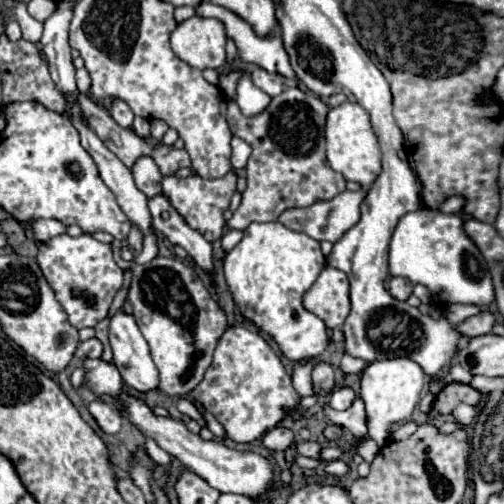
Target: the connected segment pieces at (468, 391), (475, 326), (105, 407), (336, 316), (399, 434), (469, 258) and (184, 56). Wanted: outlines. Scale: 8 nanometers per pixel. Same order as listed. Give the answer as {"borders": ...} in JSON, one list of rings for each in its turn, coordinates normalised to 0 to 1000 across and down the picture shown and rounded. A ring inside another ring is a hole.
{"borders":[[[[897,758],[897,762],[885,762],[873,774],[873,782],[861,794],[857,813],[869,817],[869,821],[893,821],[917,798],[933,802],[933,806],[944,806],[952,798],[952,790],[956,790],[956,782],[948,774],[940,774],[937,766],[913,762],[913,758]]],[[[956,615],[952,623],[921,635],[917,643],[909,643],[905,651],[921,663],[921,671],[944,671],[944,667],[960,667],[960,663],[972,663],[976,659],[976,647],[980,647],[980,623],[968,619],[968,615]]],[[[187,794],[175,802],[175,813],[210,861],[230,861],[242,849],[242,829],[234,813],[222,810],[218,802],[206,802],[202,794]]],[[[647,528],[619,571],[607,579],[603,607],[631,631],[639,631],[655,655],[675,651],[690,627],[687,544]]],[[[802,837],[802,841],[794,841],[786,853],[782,853],[782,873],[806,873],[806,869],[813,869],[821,857],[825,857],[825,841],[821,837]]],[[[837,413],[790,440],[774,476],[774,548],[806,548],[817,563],[841,563],[877,603],[940,603],[956,611],[980,595],[964,516],[925,468],[921,437],[873,417]]],[[[381,32],[353,44],[337,71],[345,107],[369,127],[405,139],[437,135],[448,123],[448,60],[437,40]]]]}

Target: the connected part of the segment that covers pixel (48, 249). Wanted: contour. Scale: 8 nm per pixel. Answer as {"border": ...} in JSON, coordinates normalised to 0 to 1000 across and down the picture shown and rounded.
{"border":[[[119,464],[83,480],[71,512],[91,560],[107,575],[111,595],[119,599],[143,647],[190,647],[202,631],[214,627],[218,603],[246,560],[246,540],[226,520],[218,484],[194,480],[175,464],[163,464],[155,472]]]}

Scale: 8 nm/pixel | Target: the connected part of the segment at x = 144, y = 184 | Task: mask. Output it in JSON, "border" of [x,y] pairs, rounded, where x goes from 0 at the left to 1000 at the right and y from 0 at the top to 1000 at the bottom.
{"border":[[[278,310],[258,337],[262,337],[266,361],[274,365],[274,373],[278,373],[282,381],[290,381],[294,393],[306,393],[313,381],[321,381],[321,373],[317,373],[321,345],[317,345],[317,337],[313,337],[306,313],[298,313],[298,310]]]}

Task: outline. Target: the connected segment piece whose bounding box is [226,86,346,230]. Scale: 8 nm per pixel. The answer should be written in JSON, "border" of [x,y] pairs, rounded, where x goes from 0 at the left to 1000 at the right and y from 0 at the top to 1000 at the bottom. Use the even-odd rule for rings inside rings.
{"border":[[[591,171],[567,175],[544,190],[536,210],[504,230],[480,230],[464,198],[452,202],[452,250],[464,270],[500,290],[488,329],[492,369],[480,381],[480,405],[448,440],[452,452],[484,456],[496,440],[544,440],[563,417],[615,409],[623,397],[655,397],[687,377],[687,357],[659,337],[643,302],[643,246],[655,214],[623,187],[599,183]]]}

